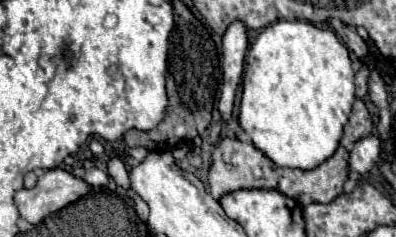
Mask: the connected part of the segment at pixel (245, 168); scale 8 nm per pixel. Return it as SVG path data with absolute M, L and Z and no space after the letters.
M356 100L352 106L352 114L344 126L344 136L340 140L338 150L334 152L334 156L330 156L326 162L322 162L318 168L314 170L292 170L292 168L276 168L274 162L270 162L264 154L260 154L260 150L256 150L252 144L244 144L238 142L234 138L224 138L216 150L212 152L212 164L208 170L208 186L210 186L210 194L220 200L224 194L234 192L234 190L242 190L242 188L264 188L264 190L278 190L282 194L286 194L292 200L298 200L302 206L308 206L312 202L332 202L332 198L336 198L338 194L342 194L342 184L348 178L348 154L354 146L354 142L360 138L358 134L368 136L372 132L372 116L366 108L366 104L362 100Z

